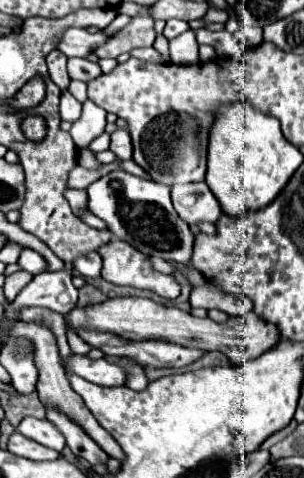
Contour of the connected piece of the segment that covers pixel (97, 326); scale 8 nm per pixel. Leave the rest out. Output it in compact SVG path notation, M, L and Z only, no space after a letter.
M110 298L102 304L86 306L86 308L74 308L70 312L70 324L74 330L88 326L94 330L114 332L122 338L130 340L168 340L174 344L182 344L188 348L202 348L202 350L218 350L224 352L231 365L240 366L248 360L258 358L262 352L270 350L274 344L280 342L280 328L276 324L270 324L268 320L260 320L254 312L248 316L228 318L226 322L218 324L210 318L196 318L190 312L184 312L180 308L168 308L158 302L146 300L146 298Z

